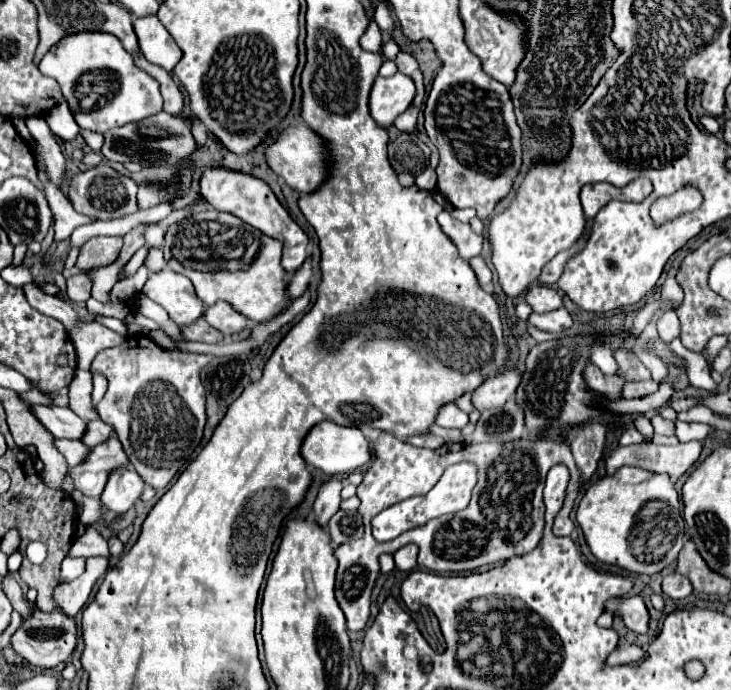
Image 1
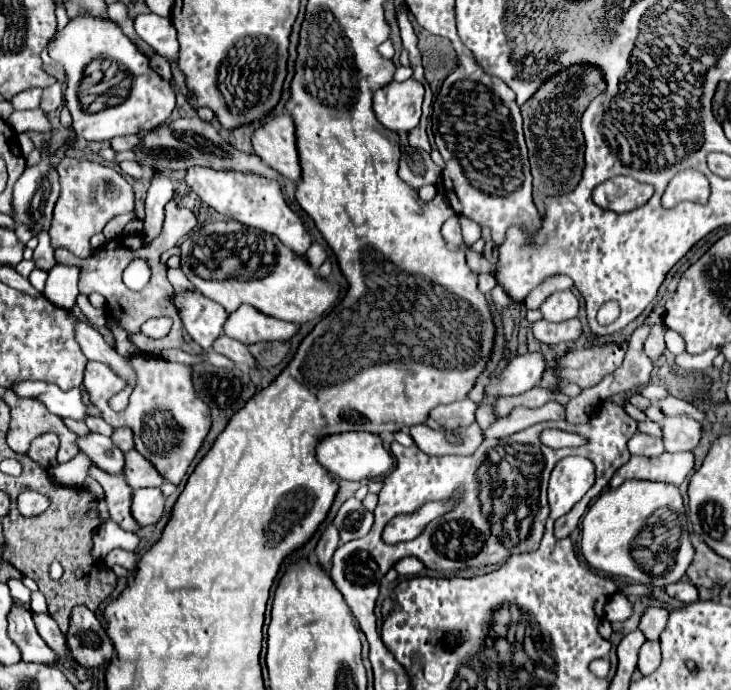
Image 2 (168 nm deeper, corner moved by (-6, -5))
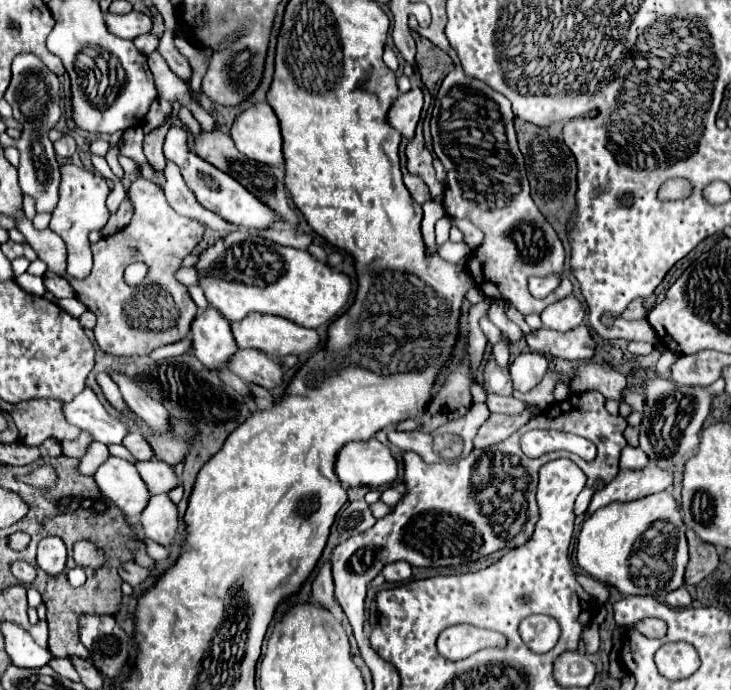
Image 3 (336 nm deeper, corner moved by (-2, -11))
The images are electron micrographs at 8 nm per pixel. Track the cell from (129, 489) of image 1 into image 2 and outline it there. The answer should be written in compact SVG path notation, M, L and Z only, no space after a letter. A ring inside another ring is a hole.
M139 488L131 496L131 514L137 524L155 524L163 514L163 494L159 488Z

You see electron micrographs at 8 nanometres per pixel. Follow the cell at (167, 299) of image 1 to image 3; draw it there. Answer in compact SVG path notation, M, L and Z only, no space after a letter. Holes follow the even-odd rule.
M207 308L197 316L197 320L193 320L191 334L195 356L211 372L219 372L223 366L227 366L233 354L239 350L229 320L225 320L215 308Z

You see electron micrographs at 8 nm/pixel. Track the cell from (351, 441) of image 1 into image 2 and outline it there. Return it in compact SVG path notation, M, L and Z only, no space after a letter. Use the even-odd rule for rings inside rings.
M341 432L341 434L329 434L319 440L317 444L317 462L335 478L341 480L373 480L385 476L391 466L393 458L387 448L383 448L383 442L379 436L369 432Z

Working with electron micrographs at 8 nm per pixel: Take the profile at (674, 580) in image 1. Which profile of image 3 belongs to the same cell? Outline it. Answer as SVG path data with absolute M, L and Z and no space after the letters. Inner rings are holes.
M685 586L669 592L665 600L667 600L667 604L673 606L673 608L685 608L685 606L691 606L691 602L693 602L693 598L691 598L691 594L689 594L689 590L687 590Z

